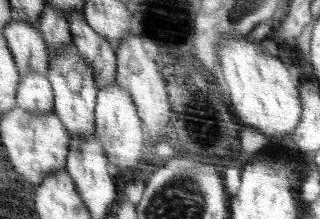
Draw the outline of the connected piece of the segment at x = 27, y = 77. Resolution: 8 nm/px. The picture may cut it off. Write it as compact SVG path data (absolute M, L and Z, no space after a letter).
M29 71L22 75L19 106L34 115L47 115L55 110L55 89L48 74Z

